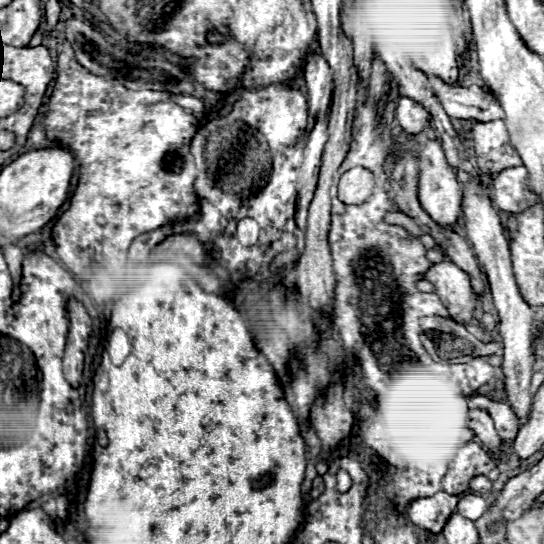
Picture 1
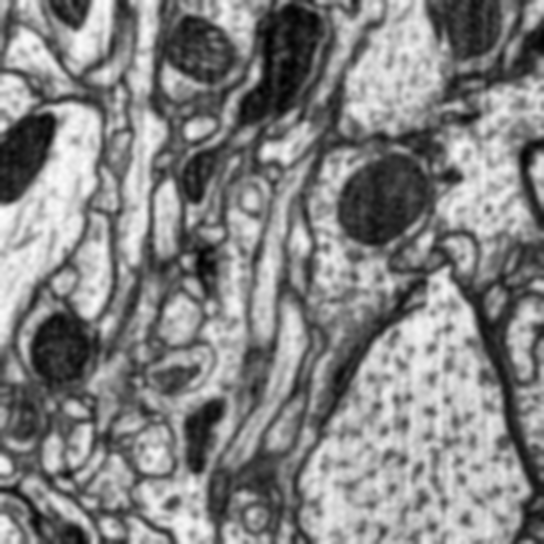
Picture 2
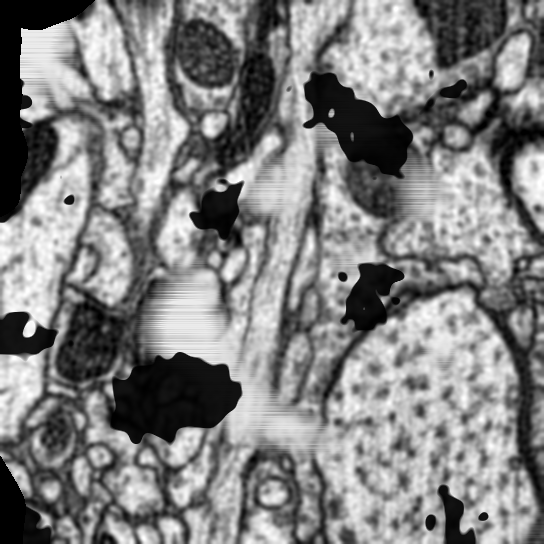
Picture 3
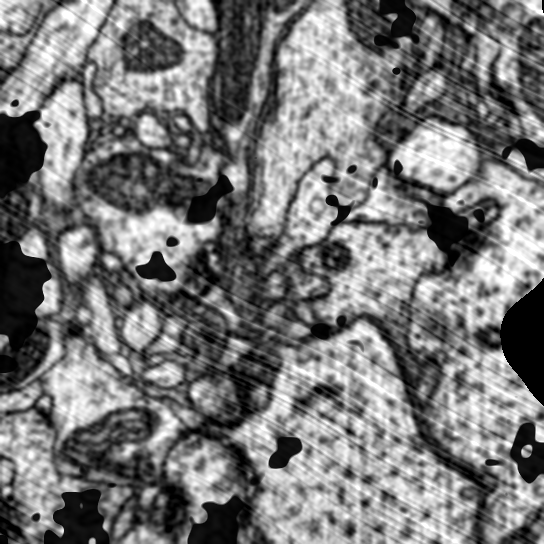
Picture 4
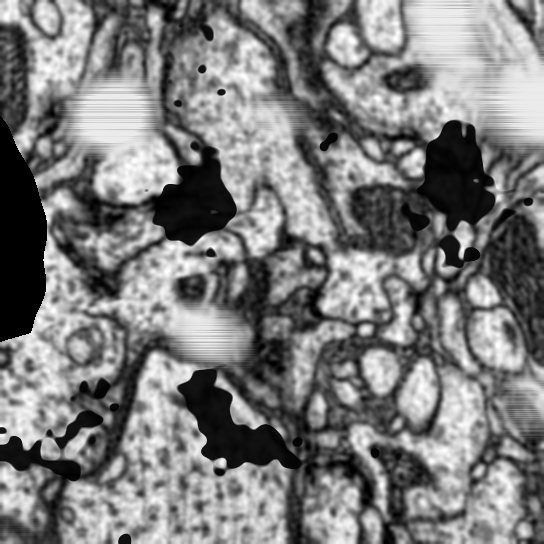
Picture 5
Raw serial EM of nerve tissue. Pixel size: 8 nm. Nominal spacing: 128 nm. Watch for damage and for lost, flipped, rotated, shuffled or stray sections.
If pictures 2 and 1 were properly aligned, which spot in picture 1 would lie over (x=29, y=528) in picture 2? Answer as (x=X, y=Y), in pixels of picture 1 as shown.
(x=543, y=523)

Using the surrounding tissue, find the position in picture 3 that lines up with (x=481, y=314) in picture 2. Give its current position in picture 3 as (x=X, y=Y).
(x=512, y=320)

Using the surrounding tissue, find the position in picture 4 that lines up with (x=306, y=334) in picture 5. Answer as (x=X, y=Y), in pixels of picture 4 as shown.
(x=214, y=316)

